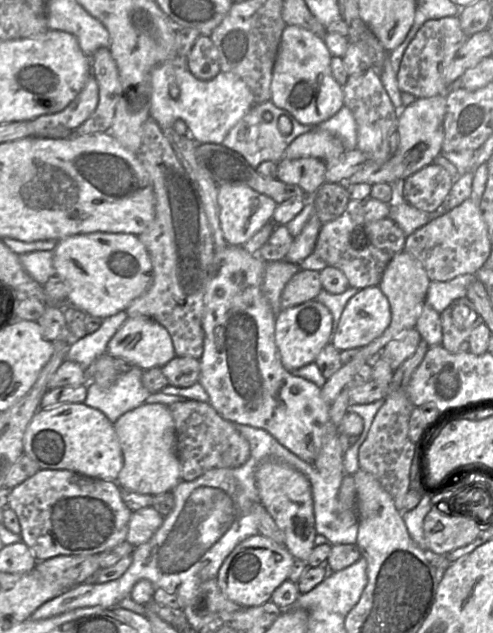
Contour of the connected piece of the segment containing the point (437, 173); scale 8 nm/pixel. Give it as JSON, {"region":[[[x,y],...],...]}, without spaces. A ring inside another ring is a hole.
{"region":[[[433,162],[401,182],[401,195],[411,206],[430,213],[444,202],[452,184],[450,173]]]}

